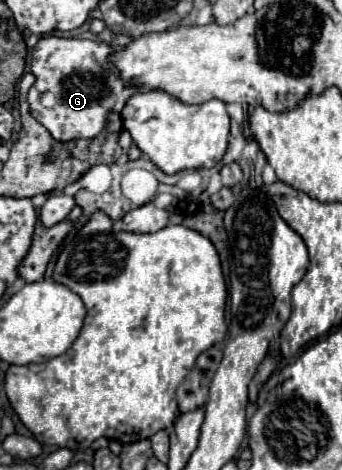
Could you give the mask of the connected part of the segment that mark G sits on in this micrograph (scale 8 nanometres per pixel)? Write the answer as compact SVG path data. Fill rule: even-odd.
M45 36L33 48L31 72L35 74L35 84L29 92L31 116L43 124L51 136L59 142L69 142L77 138L95 138L107 114L121 112L123 104L131 94L137 92L135 86L125 88L117 68L107 62L107 56L113 52L113 46L105 42L79 40L79 38L57 38ZM51 92L49 102L43 94Z

